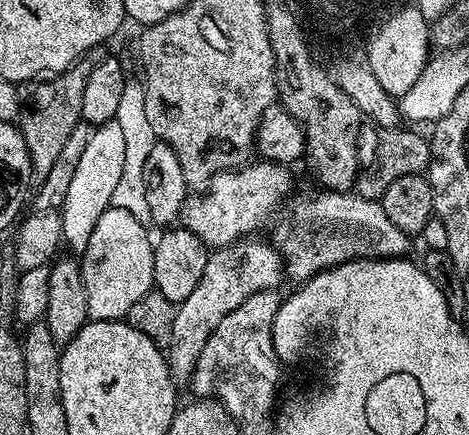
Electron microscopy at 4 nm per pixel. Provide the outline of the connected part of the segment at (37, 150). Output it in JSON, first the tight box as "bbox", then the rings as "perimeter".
{"bbox":[16,47,107,177],"perimeter":[[[105,47],[93,48],[88,50],[74,67],[51,75],[49,78],[39,79],[21,89],[22,110],[16,123],[22,129],[22,137],[28,146],[35,177],[46,176],[48,170],[52,170],[56,158],[60,158],[60,150],[64,150],[64,142],[68,142],[68,134],[72,134],[72,130],[76,130],[76,126],[82,120],[84,82],[88,82],[88,74],[94,65],[106,59],[107,55]]]}

